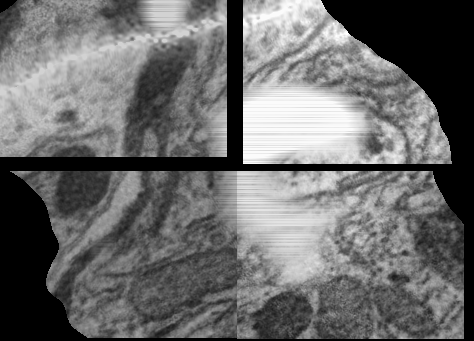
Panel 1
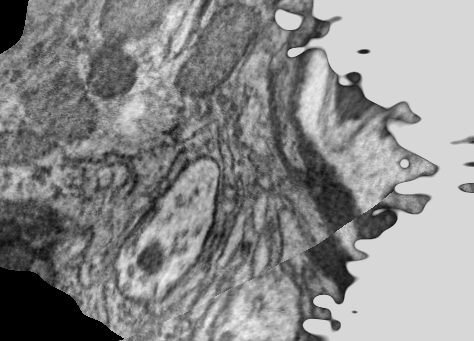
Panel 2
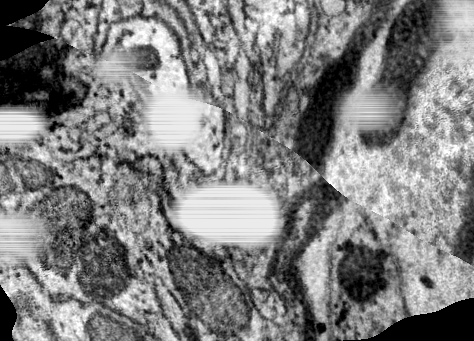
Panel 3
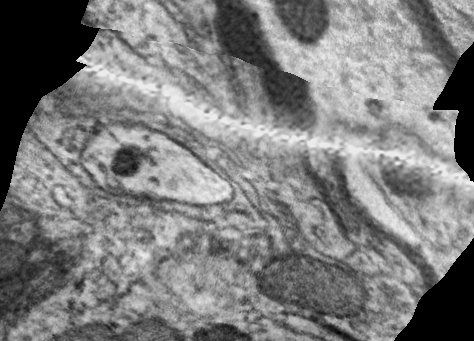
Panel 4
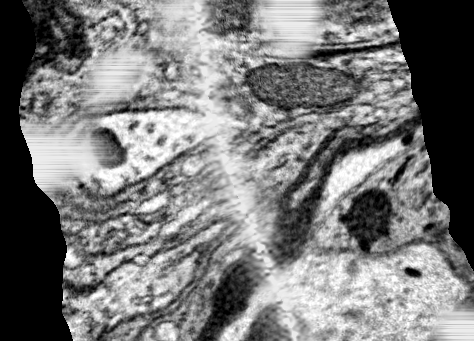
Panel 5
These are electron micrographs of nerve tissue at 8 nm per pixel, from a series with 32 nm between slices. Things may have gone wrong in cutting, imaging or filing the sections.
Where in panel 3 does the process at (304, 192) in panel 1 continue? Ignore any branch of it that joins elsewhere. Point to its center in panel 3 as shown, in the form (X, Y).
(141, 55)

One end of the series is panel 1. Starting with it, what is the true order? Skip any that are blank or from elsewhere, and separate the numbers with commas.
1, 2, 4, 3, 5

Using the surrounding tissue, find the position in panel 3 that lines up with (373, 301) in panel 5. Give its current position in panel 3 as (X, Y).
(397, 212)

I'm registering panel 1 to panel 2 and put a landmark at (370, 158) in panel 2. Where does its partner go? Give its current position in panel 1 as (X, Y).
(94, 100)

